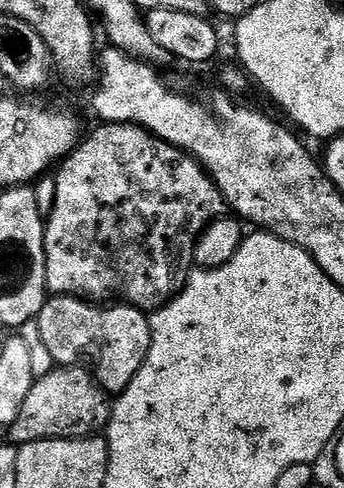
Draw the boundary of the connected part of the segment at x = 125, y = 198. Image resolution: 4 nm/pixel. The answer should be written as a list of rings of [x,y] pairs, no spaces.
[[[102,123],[97,127],[101,128],[95,129],[90,136],[88,133],[77,147],[60,161],[55,172],[55,206],[45,221],[45,287],[54,296],[79,296],[82,300],[90,302],[120,302],[130,304],[132,308],[140,308],[146,314],[152,314],[174,300],[185,288],[189,281],[189,273],[195,268],[193,251],[198,238],[208,224],[226,215],[227,205],[223,194],[217,189],[215,181],[209,177],[205,167],[193,159],[184,148],[176,148],[163,142],[158,136],[137,124]]]

